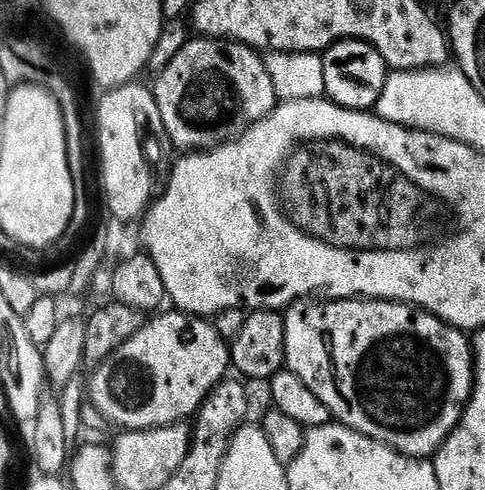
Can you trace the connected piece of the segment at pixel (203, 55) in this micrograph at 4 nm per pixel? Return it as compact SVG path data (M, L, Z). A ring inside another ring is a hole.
M201 36L190 39L155 80L158 121L164 124L169 139L178 148L184 149L180 151L203 151L223 145L225 141L233 140L245 133L254 123L269 117L278 104L274 79L270 79L270 71L266 67L264 57L241 41Z

